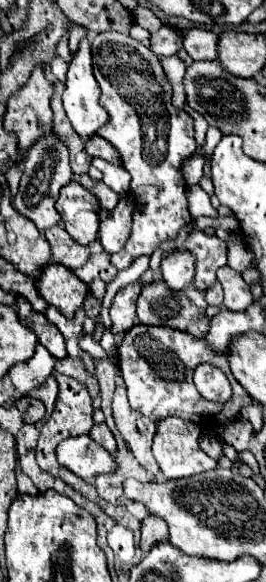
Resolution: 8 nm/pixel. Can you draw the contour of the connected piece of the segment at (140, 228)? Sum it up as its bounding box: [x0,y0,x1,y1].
[90,33,196,271]

